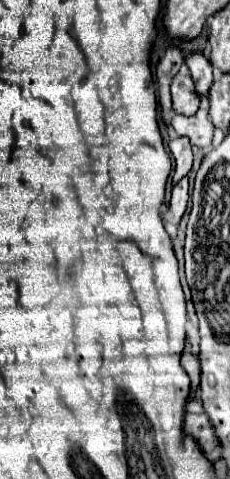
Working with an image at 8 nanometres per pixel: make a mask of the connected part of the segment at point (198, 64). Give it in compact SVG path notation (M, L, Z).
M197 52L197 54L189 54L185 58L185 64L191 70L191 78L195 82L195 92L197 96L203 100L209 96L209 88L213 84L213 66L209 64L209 60Z

